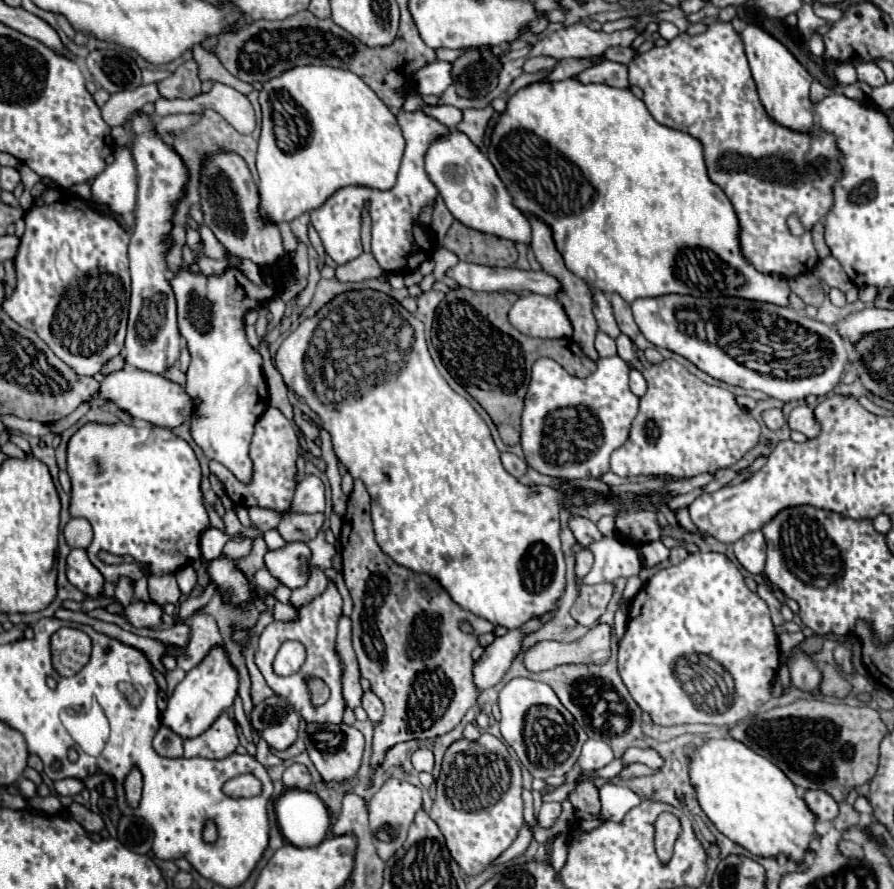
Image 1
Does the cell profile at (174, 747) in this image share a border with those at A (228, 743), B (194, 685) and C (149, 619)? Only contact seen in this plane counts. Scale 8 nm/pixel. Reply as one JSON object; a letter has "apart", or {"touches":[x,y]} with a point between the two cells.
{"A":{"touches":[183,747]},"B":{"touches":[173,731]},"C":"apart"}

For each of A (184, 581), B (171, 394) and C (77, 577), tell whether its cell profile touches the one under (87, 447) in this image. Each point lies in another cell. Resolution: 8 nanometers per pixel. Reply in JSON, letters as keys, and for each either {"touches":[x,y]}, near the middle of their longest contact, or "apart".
{"A":{"touches":[182,567]},"B":{"touches":[152,424]},"C":{"touches":[94,565]}}

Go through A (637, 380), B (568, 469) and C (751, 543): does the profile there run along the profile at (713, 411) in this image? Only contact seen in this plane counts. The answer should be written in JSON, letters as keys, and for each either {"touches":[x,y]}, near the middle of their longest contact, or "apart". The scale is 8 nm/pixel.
{"A":{"touches":[644,380]},"B":{"touches":[627,436]},"C":"apart"}

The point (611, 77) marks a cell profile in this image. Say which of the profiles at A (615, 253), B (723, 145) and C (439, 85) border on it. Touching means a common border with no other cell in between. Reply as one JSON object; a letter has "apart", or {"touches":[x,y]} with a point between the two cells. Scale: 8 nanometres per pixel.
{"A":{"touches":[598,83]},"B":{"touches":[627,76]},"C":"apart"}

